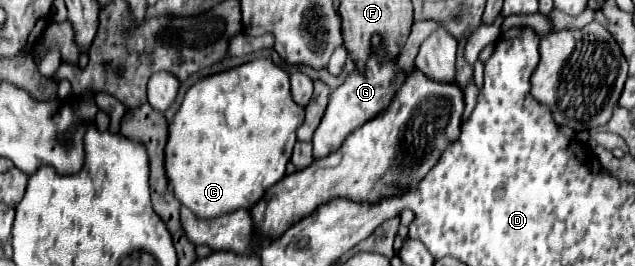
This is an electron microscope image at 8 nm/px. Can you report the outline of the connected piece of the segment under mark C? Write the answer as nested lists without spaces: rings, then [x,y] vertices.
[[[255,58],[237,68],[229,68],[201,78],[193,84],[169,124],[167,142],[167,176],[175,196],[195,216],[217,218],[237,208],[251,208],[269,186],[285,176],[285,166],[291,160],[297,142],[297,128],[305,120],[305,108],[291,98],[289,74],[271,58]]]

